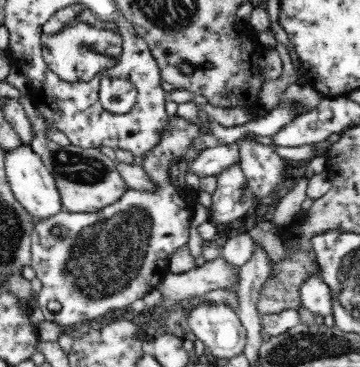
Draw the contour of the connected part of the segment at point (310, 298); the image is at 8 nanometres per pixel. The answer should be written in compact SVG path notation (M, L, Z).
M322 275L306 279L300 290L301 304L306 310L323 318L333 312L332 294Z

